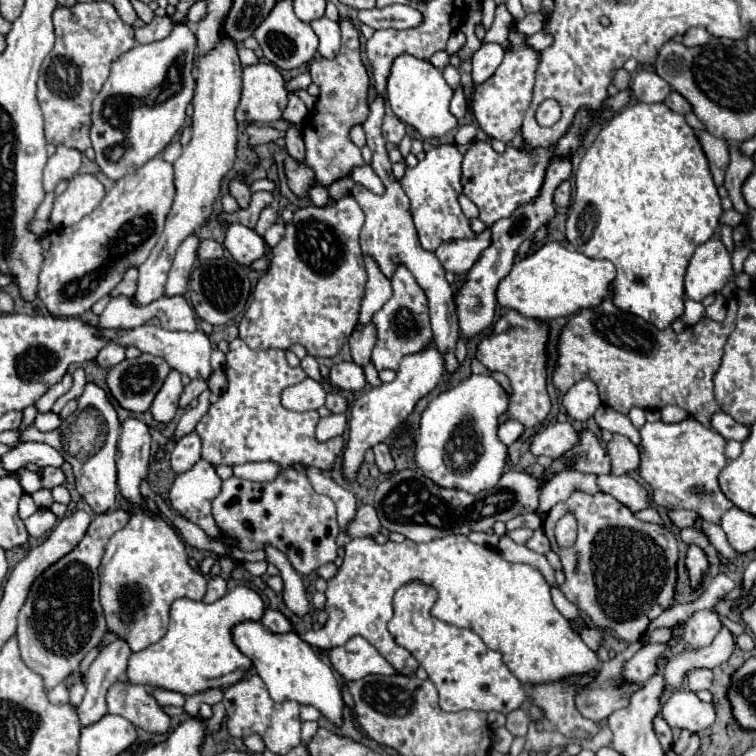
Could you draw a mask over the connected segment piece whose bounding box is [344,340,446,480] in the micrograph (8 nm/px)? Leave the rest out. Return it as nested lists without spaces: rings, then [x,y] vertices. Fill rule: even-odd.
[[[432,340],[426,348],[422,348],[416,354],[408,354],[402,358],[400,368],[396,372],[394,382],[380,384],[378,388],[372,388],[356,398],[356,402],[350,408],[350,438],[344,450],[344,476],[352,480],[364,460],[364,452],[370,446],[376,446],[382,442],[402,420],[410,416],[416,402],[426,396],[430,390],[438,386],[444,374],[444,354],[438,350],[436,342]]]

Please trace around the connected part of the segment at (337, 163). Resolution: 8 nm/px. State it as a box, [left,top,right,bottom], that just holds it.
[284,18,370,198]

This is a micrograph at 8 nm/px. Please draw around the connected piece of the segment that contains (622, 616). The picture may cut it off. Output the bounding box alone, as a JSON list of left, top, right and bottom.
[542,492,678,644]

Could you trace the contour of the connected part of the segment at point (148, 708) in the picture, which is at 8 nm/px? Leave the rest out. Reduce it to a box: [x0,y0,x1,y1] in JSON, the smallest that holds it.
[106,680,170,734]

